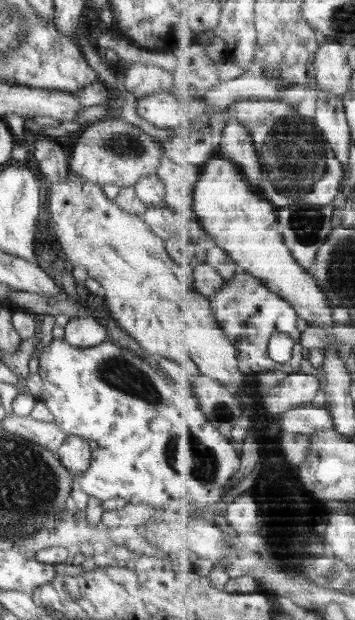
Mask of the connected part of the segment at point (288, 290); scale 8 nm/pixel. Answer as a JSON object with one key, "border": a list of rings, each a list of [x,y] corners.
{"border":[[[222,155],[213,156],[204,166],[201,179],[196,187],[192,224],[204,240],[219,243],[239,261],[243,270],[247,270],[265,280],[279,299],[292,307],[297,307],[300,315],[310,325],[321,326],[323,329],[335,329],[338,324],[334,313],[337,309],[329,299],[328,293],[321,287],[319,278],[311,273],[294,254],[290,245],[287,245],[286,235],[281,227],[280,207],[274,201],[265,197],[263,189],[259,189],[253,182],[248,181],[242,165],[234,159]]]}

